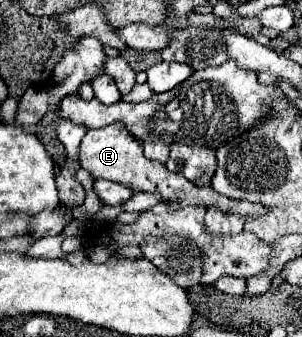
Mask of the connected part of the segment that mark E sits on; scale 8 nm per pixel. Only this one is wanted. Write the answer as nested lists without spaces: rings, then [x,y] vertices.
[[[119,122],[97,128],[97,130],[87,130],[87,134],[83,136],[83,142],[81,142],[81,168],[91,172],[93,178],[119,182],[135,192],[157,192],[157,194],[161,194],[161,198],[165,202],[171,202],[177,208],[183,208],[183,206],[211,208],[211,206],[215,206],[227,214],[239,214],[239,216],[263,216],[263,214],[267,214],[267,208],[261,204],[225,198],[223,194],[217,194],[213,188],[195,186],[183,174],[173,174],[163,164],[147,160],[143,156],[143,146],[131,134],[127,134],[127,128]]]

